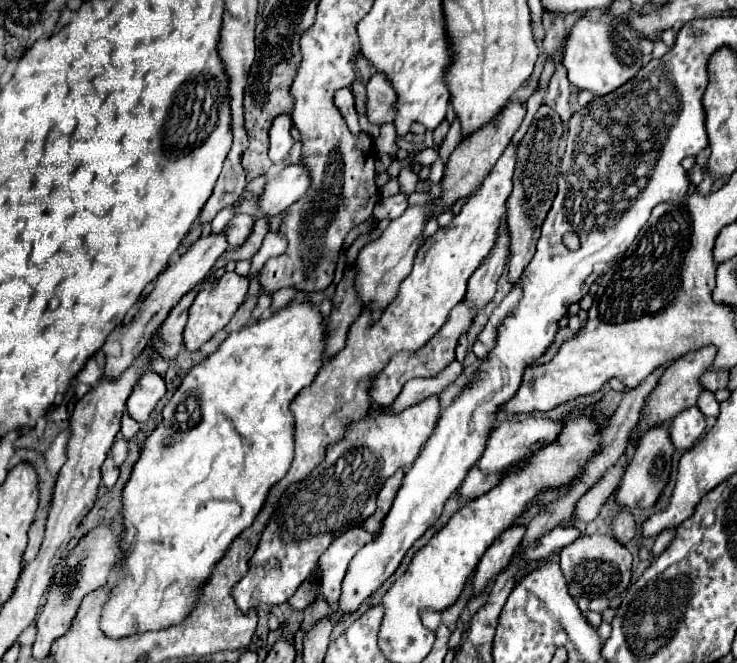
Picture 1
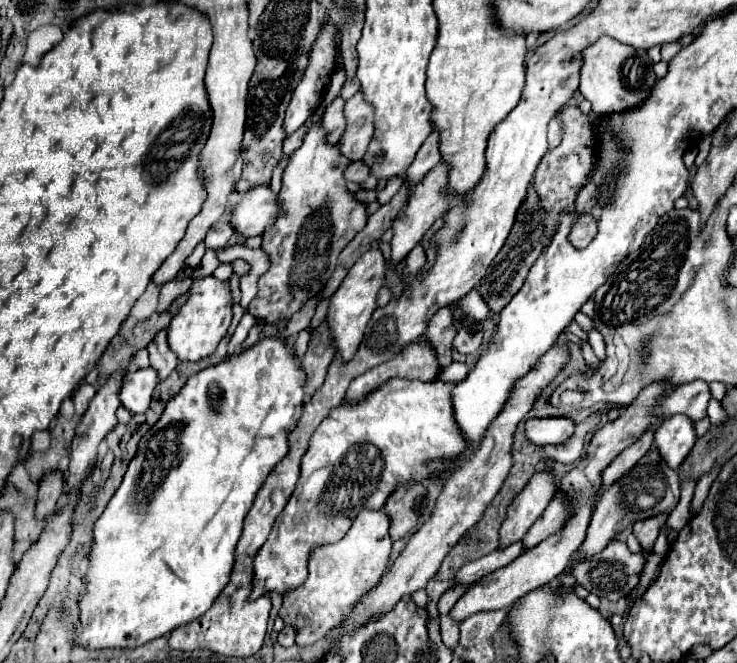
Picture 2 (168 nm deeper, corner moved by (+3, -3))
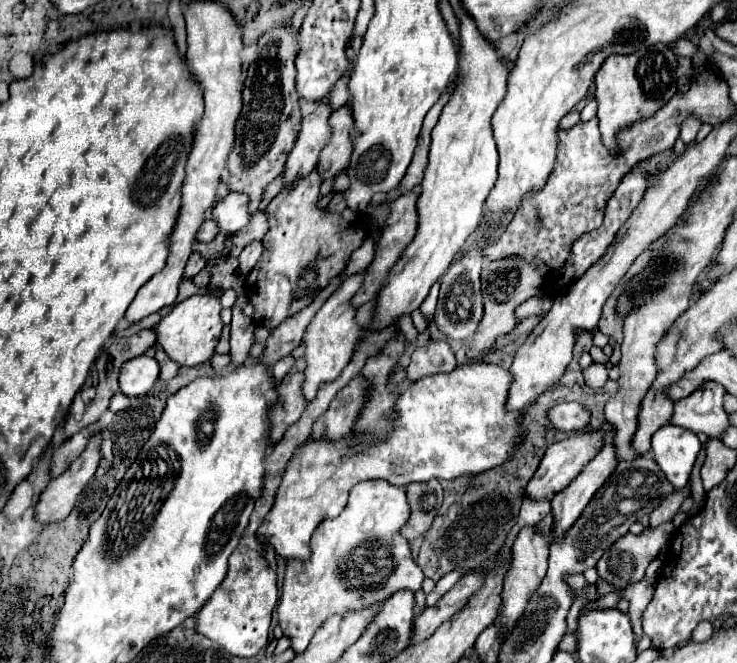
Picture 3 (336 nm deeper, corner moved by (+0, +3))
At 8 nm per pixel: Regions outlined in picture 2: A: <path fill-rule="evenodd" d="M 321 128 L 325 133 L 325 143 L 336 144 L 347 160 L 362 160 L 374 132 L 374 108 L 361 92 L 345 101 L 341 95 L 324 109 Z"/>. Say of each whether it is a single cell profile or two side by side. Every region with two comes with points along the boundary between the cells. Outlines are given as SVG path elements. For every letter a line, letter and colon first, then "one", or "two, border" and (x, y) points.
A: two, border (346, 101), (343, 105), (345, 127), (337, 143)

